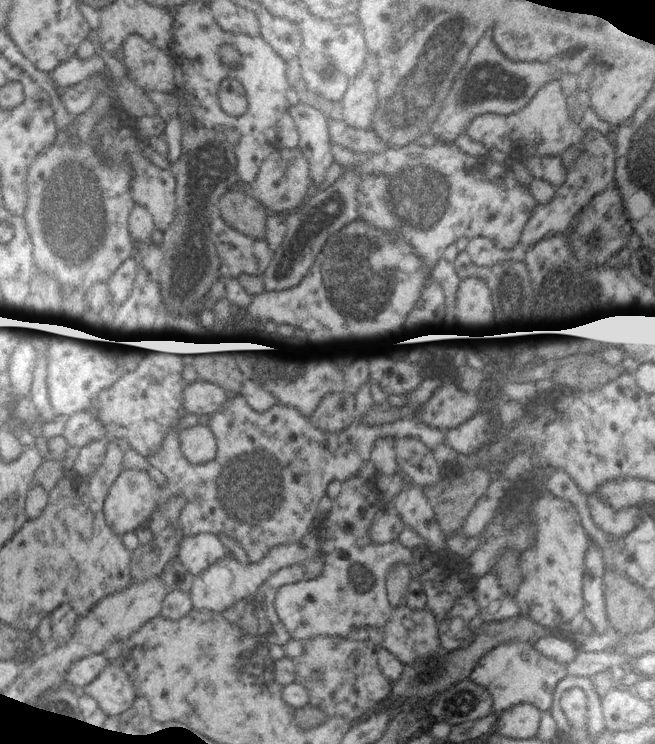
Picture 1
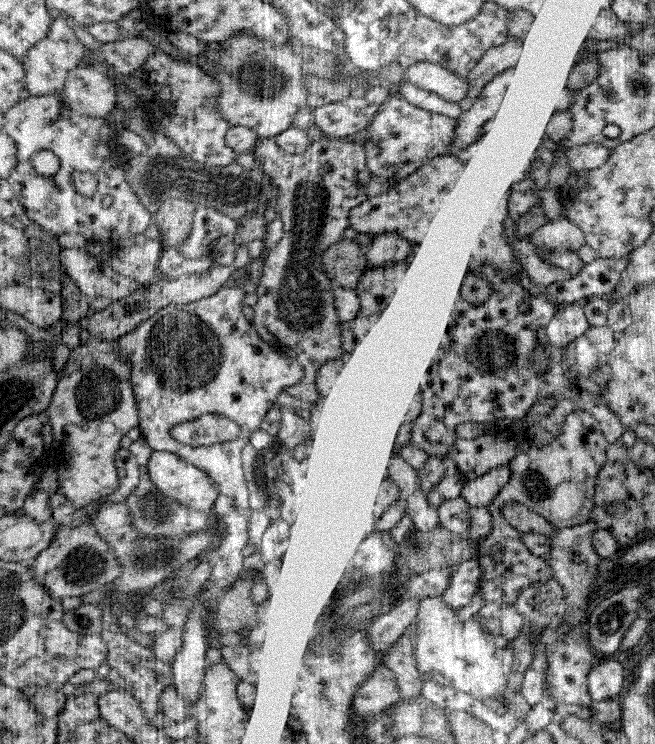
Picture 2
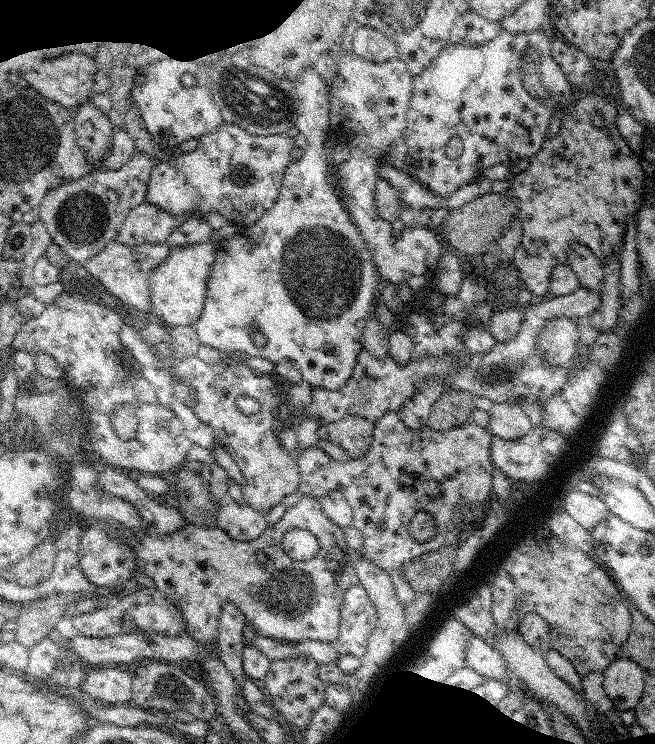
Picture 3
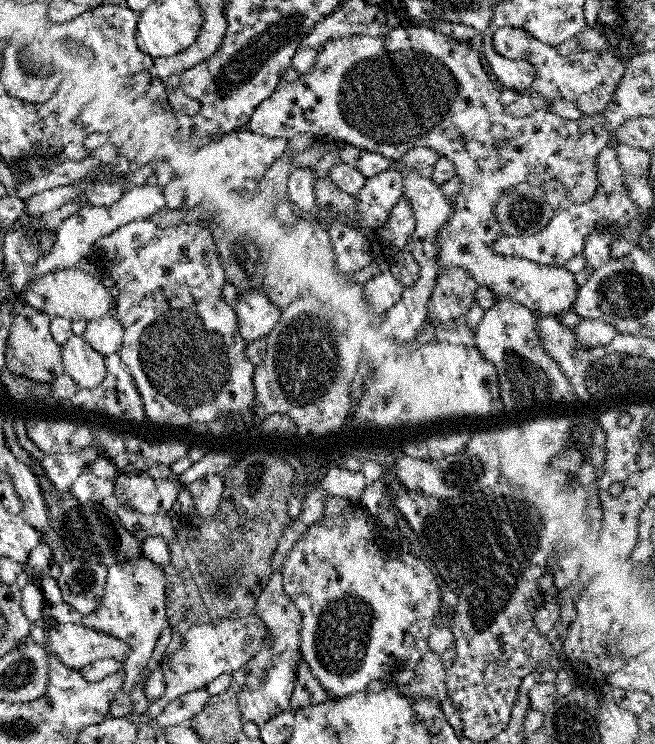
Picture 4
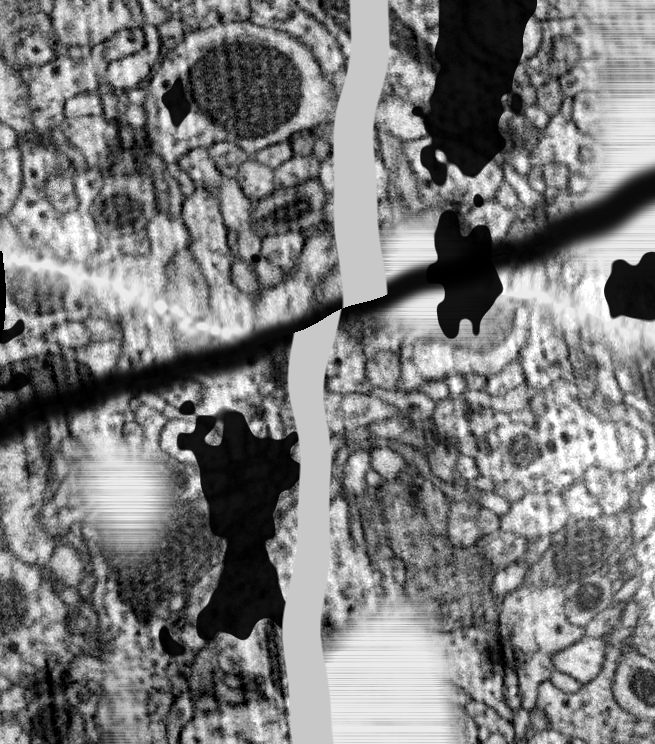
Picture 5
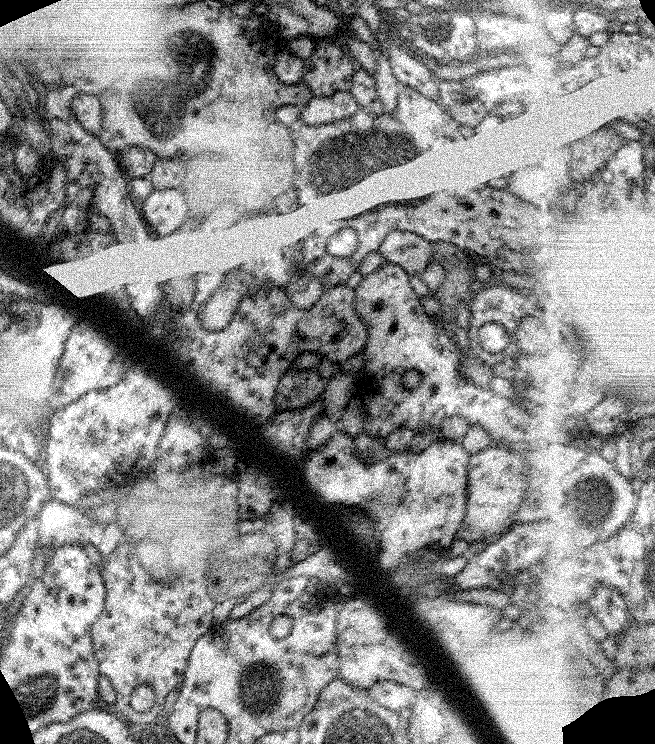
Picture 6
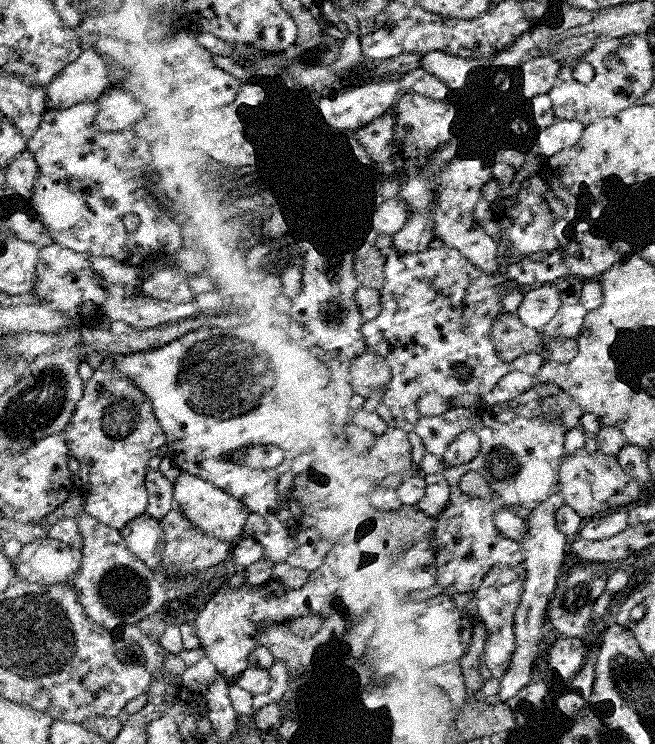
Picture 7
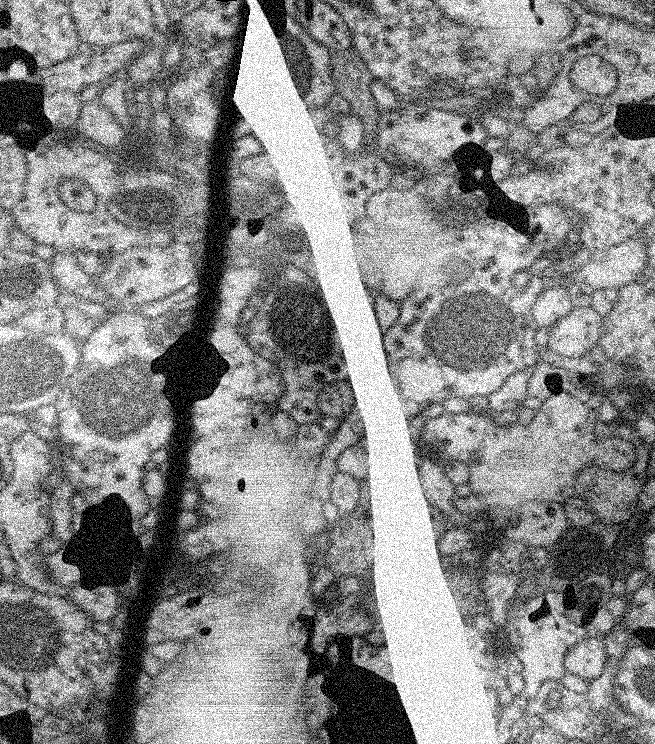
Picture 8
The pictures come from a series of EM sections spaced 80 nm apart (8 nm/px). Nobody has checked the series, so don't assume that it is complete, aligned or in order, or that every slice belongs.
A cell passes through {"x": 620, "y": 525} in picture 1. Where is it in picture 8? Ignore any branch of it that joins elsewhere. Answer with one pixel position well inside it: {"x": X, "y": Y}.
{"x": 319, "y": 708}

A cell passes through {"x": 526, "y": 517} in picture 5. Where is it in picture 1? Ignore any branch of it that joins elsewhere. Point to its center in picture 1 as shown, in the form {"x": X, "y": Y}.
{"x": 410, "y": 636}

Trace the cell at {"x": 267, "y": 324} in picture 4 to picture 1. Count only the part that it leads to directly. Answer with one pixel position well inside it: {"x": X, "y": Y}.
{"x": 200, "y": 400}

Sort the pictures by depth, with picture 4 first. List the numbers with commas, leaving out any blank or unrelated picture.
4, 5, 8, 1, 2, 7, 3, 6

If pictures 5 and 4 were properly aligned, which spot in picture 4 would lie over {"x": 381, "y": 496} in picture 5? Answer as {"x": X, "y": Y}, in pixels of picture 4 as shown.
{"x": 281, "y": 481}

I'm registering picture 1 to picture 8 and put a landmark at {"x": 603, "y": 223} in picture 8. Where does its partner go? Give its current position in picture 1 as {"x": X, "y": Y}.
{"x": 107, "y": 566}

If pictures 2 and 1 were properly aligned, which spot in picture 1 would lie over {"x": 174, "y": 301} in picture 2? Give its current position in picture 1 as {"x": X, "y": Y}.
{"x": 313, "y": 249}

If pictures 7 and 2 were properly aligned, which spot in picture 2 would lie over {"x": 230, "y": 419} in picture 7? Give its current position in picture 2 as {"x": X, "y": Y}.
{"x": 193, "y": 394}

